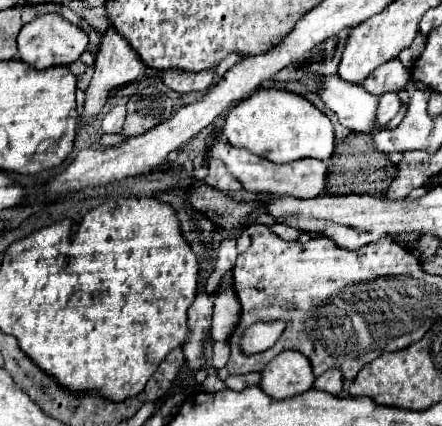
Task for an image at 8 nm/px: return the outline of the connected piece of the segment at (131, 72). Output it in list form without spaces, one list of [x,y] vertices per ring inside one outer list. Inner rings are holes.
[[[108,27],[108,31],[102,35],[102,41],[100,41],[100,47],[98,47],[98,53],[96,53],[96,69],[94,69],[92,83],[86,89],[86,105],[84,105],[86,117],[84,117],[84,121],[90,125],[98,117],[100,109],[104,107],[108,93],[112,89],[120,87],[122,83],[132,83],[132,81],[140,79],[144,75],[144,71],[146,71],[146,65],[136,55],[136,51],[130,47],[130,43],[114,27]]]

